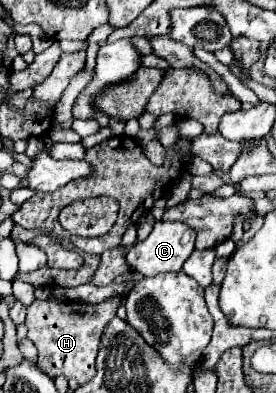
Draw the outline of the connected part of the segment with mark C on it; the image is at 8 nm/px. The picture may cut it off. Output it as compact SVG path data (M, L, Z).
M156 222L152 234L144 242L138 242L130 248L130 252L126 254L126 264L142 276L180 272L182 264L194 250L194 238L196 232L190 226L184 226L182 222Z

